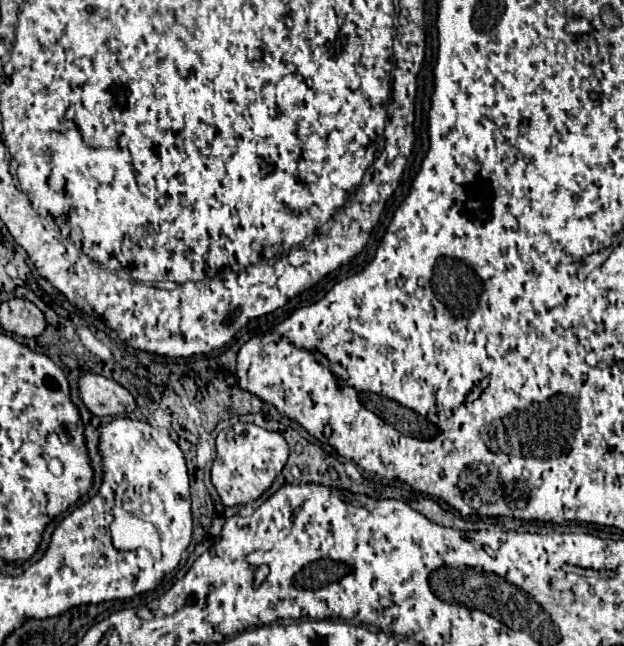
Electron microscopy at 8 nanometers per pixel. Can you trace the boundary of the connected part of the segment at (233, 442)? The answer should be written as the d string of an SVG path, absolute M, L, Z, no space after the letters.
M236 422L216 436L216 460L211 467L211 482L224 506L248 504L258 500L282 472L288 460L288 444L280 432L268 432L256 424Z

